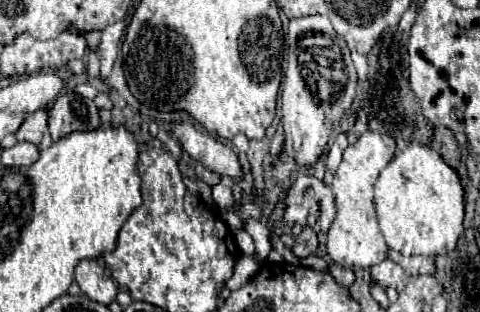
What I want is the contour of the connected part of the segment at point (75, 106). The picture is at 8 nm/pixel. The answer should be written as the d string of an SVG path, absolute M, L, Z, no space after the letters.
M64 93L48 111L48 127L54 141L74 131L88 131L100 127L98 109L92 99L76 93Z

